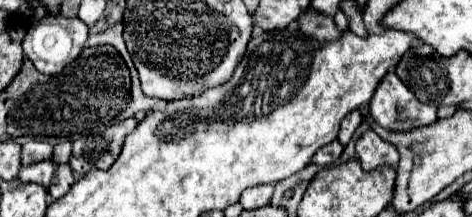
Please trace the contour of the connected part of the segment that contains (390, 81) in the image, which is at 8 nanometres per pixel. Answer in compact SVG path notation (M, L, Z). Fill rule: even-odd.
M388 71L376 87L370 113L378 125L392 131L408 131L438 119L436 105L420 103L394 71Z

